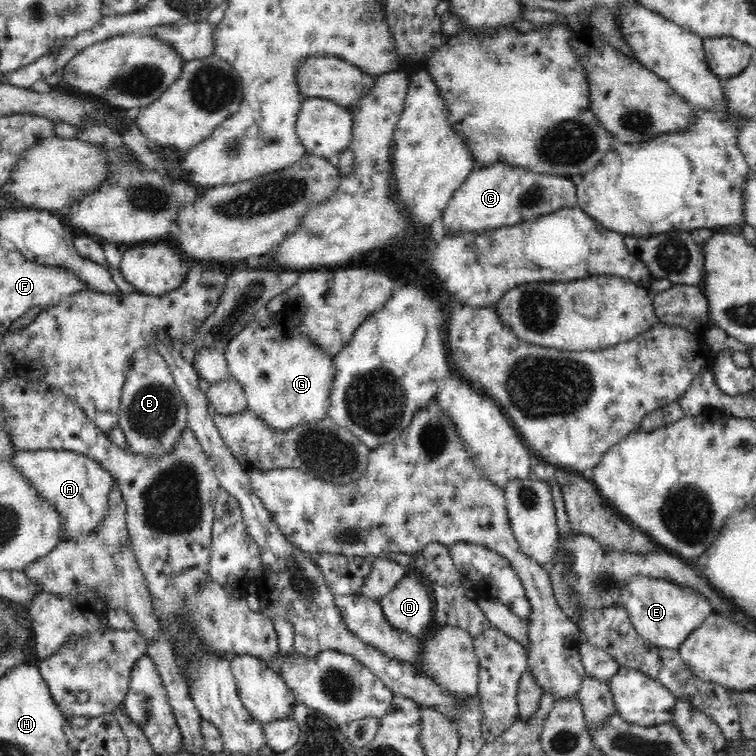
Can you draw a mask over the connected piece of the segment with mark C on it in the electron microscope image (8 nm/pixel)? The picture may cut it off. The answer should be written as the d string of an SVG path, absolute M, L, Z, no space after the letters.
M502 161L475 168L452 194L447 207L443 210L443 224L446 234L456 235L480 231L492 232L503 226L514 226L522 221L534 221L534 218L551 214L562 208L577 206L577 188L570 177L560 174L536 174Z

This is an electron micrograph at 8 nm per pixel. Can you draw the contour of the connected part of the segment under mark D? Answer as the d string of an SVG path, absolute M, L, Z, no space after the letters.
M420 574L406 575L378 602L386 620L411 636L423 636L434 624L428 584Z

